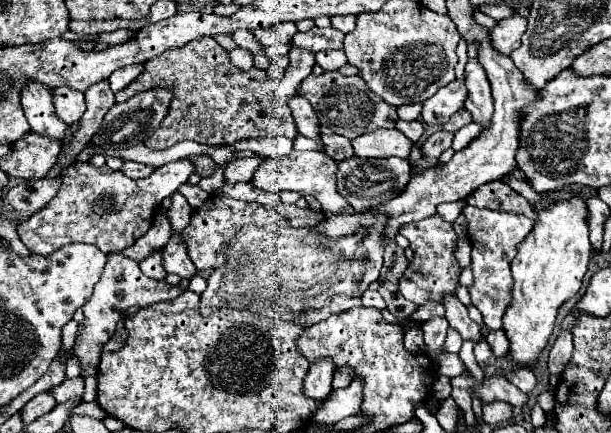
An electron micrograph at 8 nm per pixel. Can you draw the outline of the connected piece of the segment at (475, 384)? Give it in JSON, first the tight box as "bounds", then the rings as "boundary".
{"bounds":[452,373,528,407],"boundary":[[[464,373],[462,377],[452,379],[454,387],[460,387],[468,393],[476,393],[482,405],[494,403],[494,401],[504,401],[514,407],[522,407],[528,401],[528,395],[522,393],[516,385],[512,385],[506,377],[494,375],[494,377],[484,377],[482,381],[476,381],[470,373]]]}

